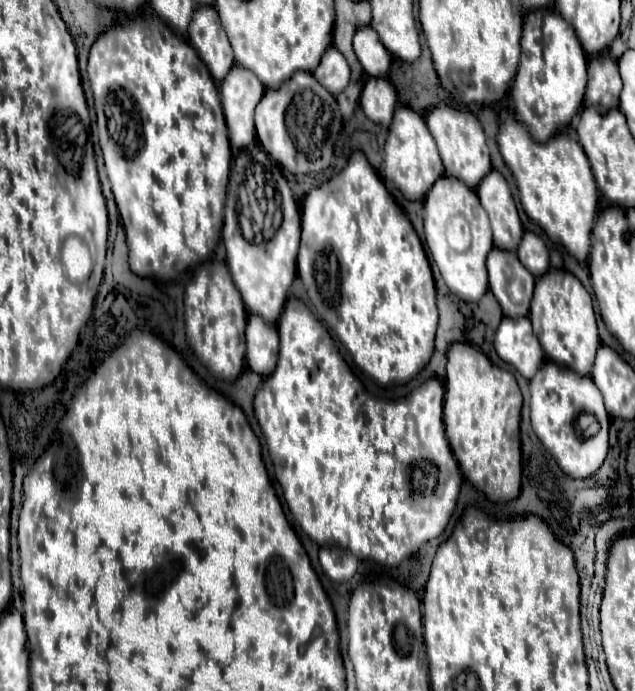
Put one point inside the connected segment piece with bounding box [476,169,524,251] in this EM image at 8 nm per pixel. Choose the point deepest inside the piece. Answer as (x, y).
(494, 193)

